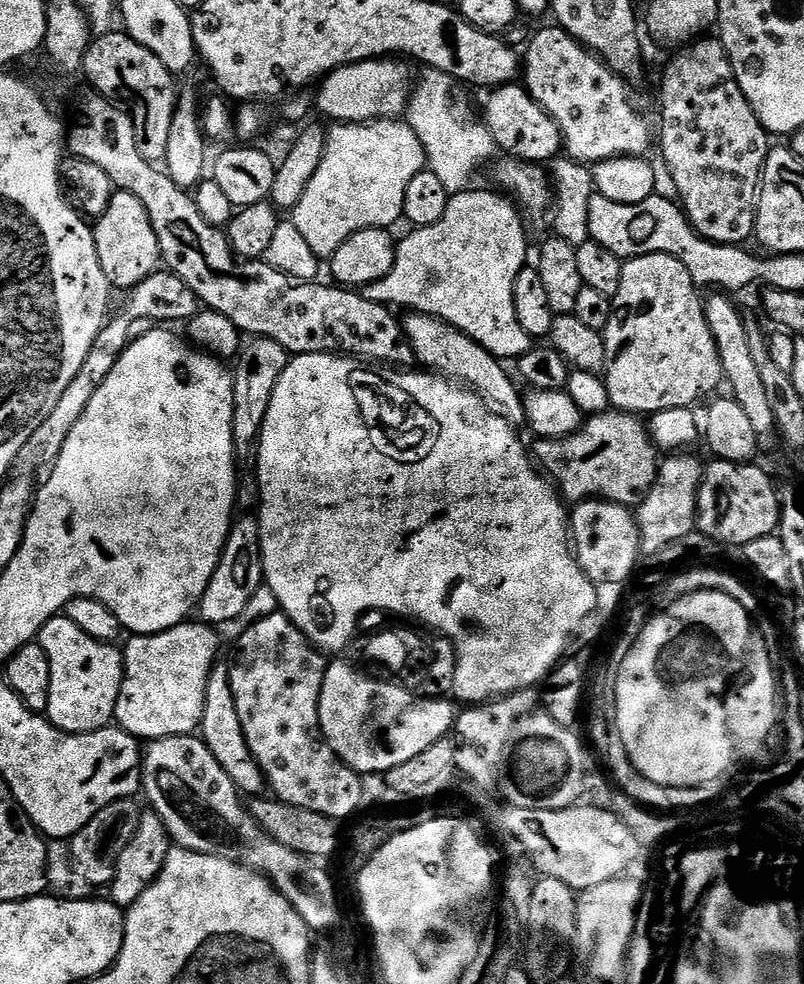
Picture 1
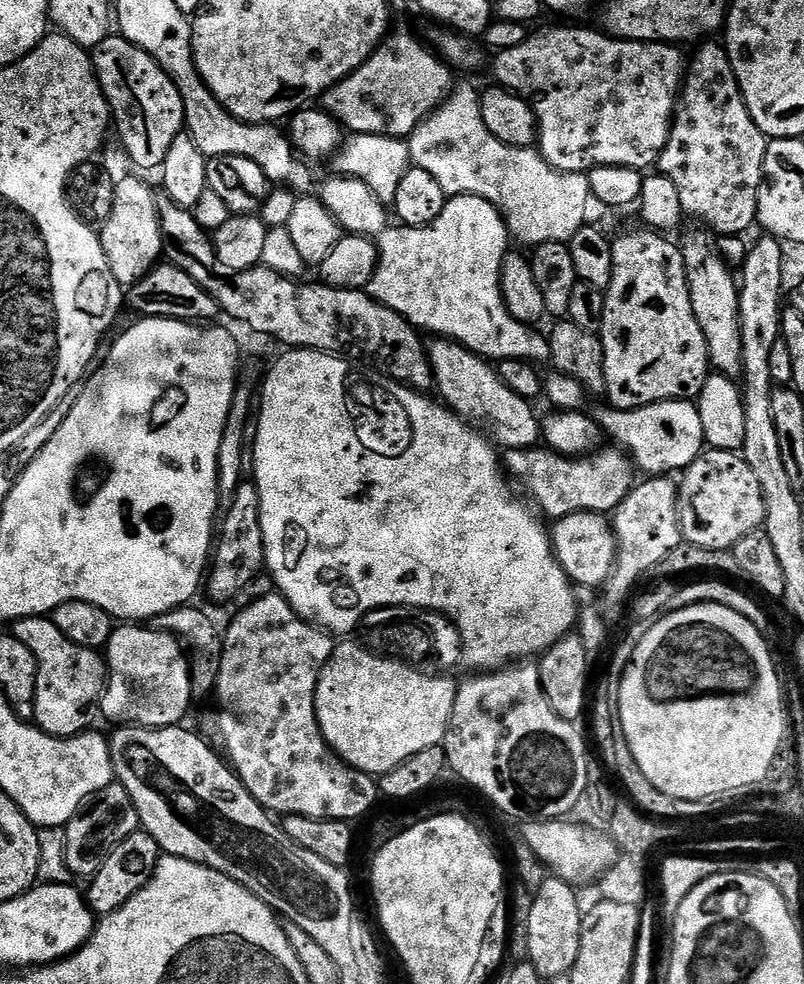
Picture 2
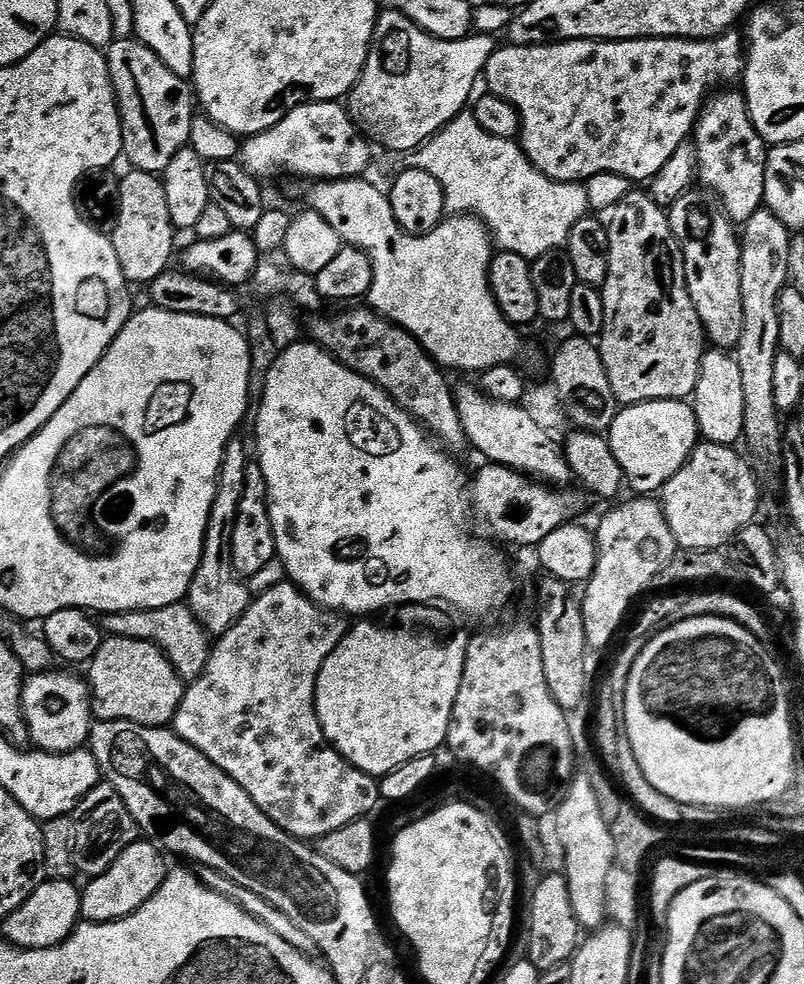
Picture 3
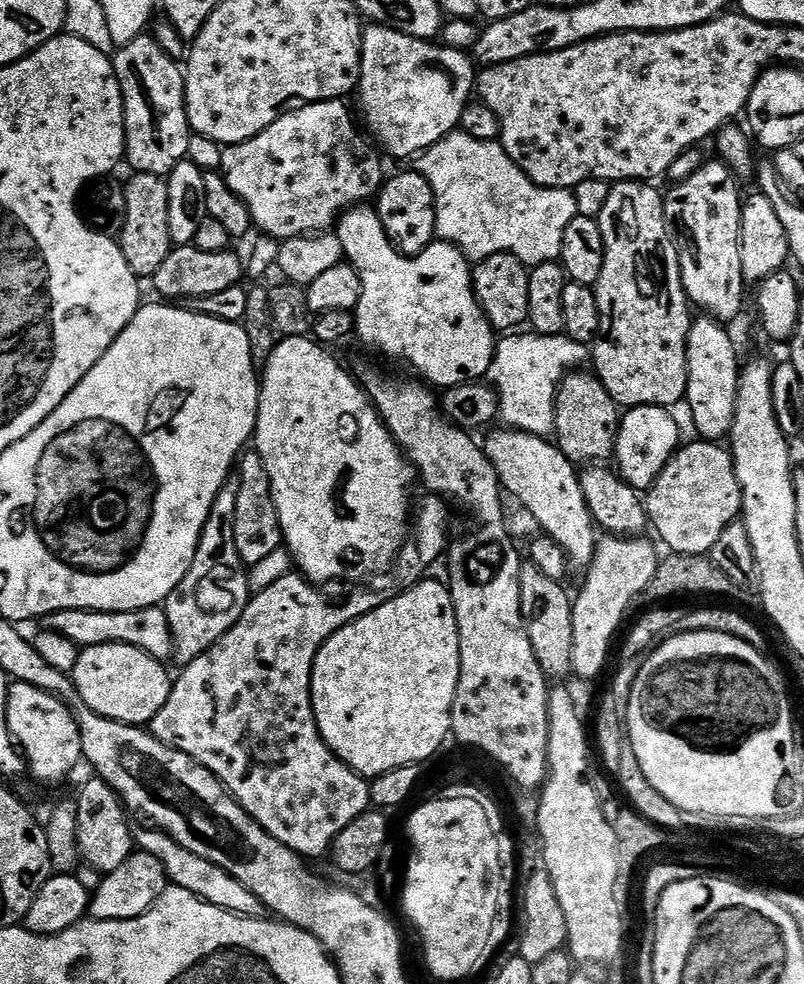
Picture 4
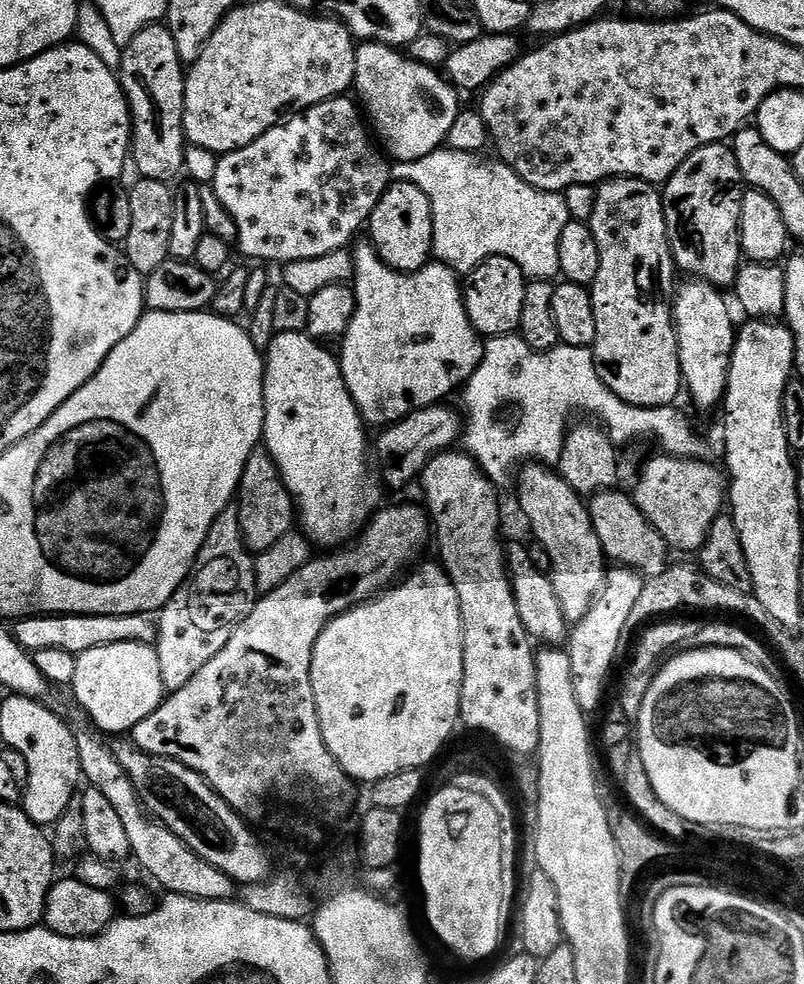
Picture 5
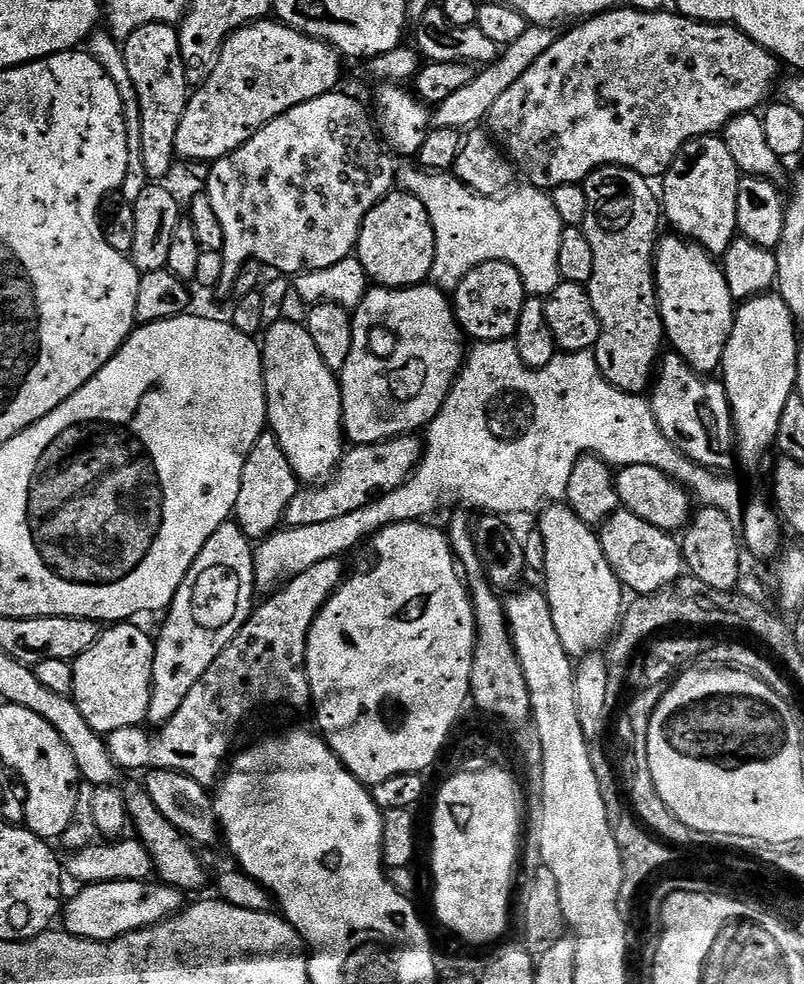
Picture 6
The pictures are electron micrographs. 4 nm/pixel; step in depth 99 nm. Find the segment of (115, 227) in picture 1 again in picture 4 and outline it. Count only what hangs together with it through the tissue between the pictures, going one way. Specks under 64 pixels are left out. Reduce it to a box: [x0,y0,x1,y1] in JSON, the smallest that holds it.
[118,172,173,278]

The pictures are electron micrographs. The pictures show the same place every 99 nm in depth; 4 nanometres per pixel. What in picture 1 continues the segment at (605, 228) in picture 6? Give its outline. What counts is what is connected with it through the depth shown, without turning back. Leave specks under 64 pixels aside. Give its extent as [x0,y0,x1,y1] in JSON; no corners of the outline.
[602,253,724,414]

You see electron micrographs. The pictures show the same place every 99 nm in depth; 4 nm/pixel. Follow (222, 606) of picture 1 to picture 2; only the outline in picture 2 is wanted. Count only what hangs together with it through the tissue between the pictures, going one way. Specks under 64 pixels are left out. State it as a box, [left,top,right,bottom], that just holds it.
[206,482,265,602]

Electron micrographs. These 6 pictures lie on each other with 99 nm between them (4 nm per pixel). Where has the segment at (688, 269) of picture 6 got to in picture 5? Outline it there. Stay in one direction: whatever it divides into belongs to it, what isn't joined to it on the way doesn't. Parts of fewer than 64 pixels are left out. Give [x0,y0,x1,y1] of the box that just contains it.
[672,278,738,412]

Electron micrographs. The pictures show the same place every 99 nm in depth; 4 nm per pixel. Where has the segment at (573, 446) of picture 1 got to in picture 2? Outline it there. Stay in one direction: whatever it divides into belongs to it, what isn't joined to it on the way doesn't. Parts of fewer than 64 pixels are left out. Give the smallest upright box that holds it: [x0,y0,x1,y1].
[502,446,634,521]

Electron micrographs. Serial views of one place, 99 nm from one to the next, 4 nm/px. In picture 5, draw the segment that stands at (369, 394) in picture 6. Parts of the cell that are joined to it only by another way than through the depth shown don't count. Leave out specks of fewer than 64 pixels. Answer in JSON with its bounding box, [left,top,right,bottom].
[338,243,485,426]

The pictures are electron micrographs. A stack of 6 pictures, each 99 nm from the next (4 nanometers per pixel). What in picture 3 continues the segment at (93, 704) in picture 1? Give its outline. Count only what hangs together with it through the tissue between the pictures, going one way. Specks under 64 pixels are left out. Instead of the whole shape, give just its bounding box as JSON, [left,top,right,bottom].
[22,672,94,752]

